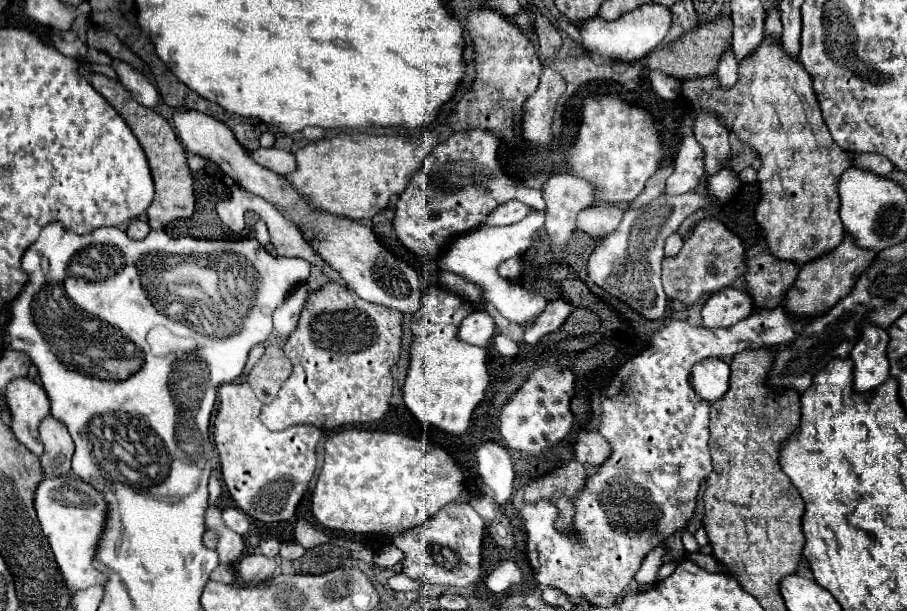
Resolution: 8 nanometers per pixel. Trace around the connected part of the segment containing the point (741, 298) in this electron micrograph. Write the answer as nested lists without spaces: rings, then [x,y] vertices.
[[[726,286],[718,292],[714,292],[704,308],[702,308],[702,322],[706,328],[718,328],[718,326],[734,326],[736,322],[748,318],[752,314],[754,306],[750,296],[744,290],[736,290],[732,286]]]

